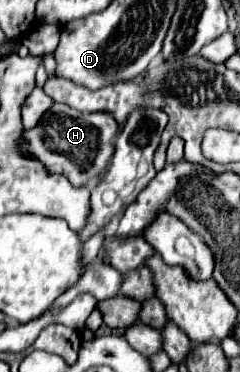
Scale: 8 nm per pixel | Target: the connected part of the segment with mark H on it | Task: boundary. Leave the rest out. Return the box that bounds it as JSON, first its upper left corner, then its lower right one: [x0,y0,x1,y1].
[20,103,120,187]

